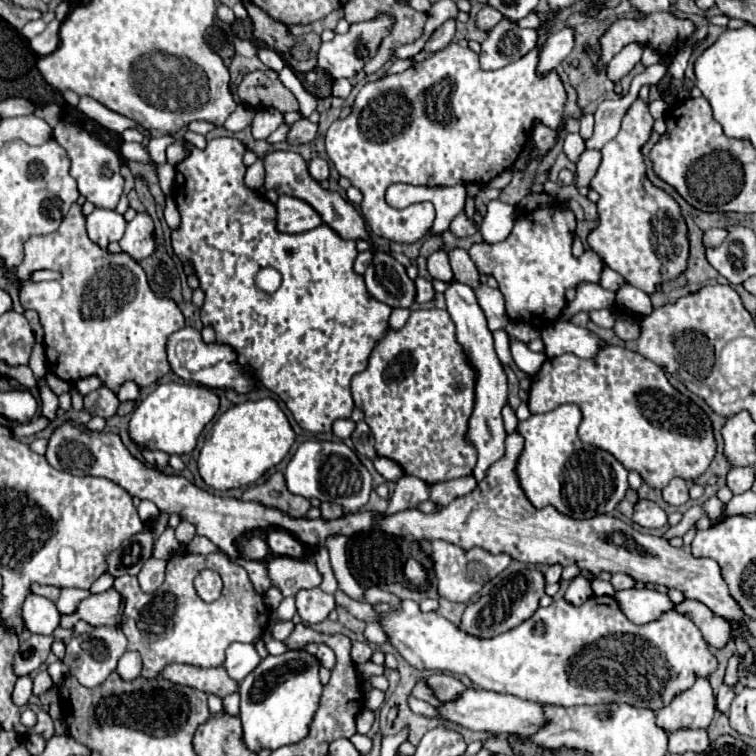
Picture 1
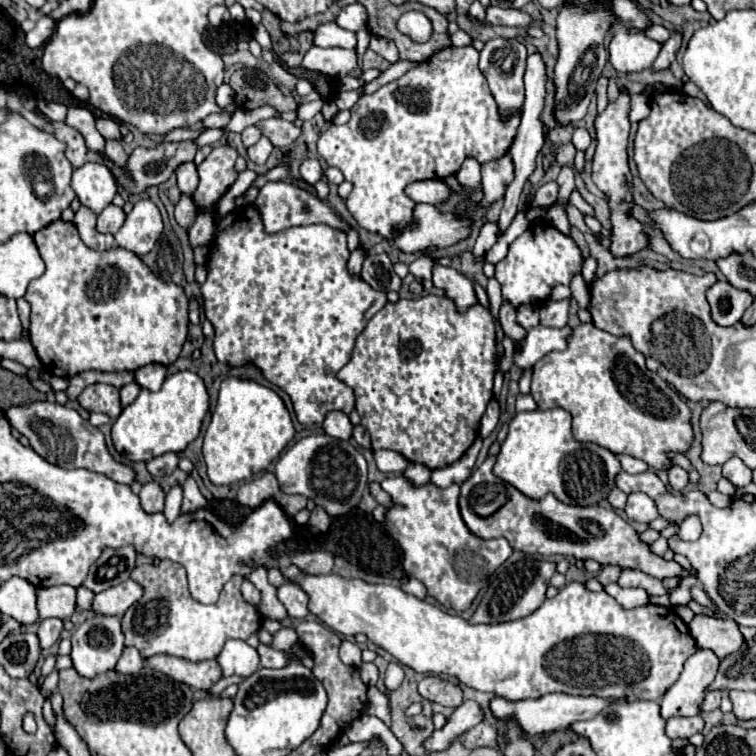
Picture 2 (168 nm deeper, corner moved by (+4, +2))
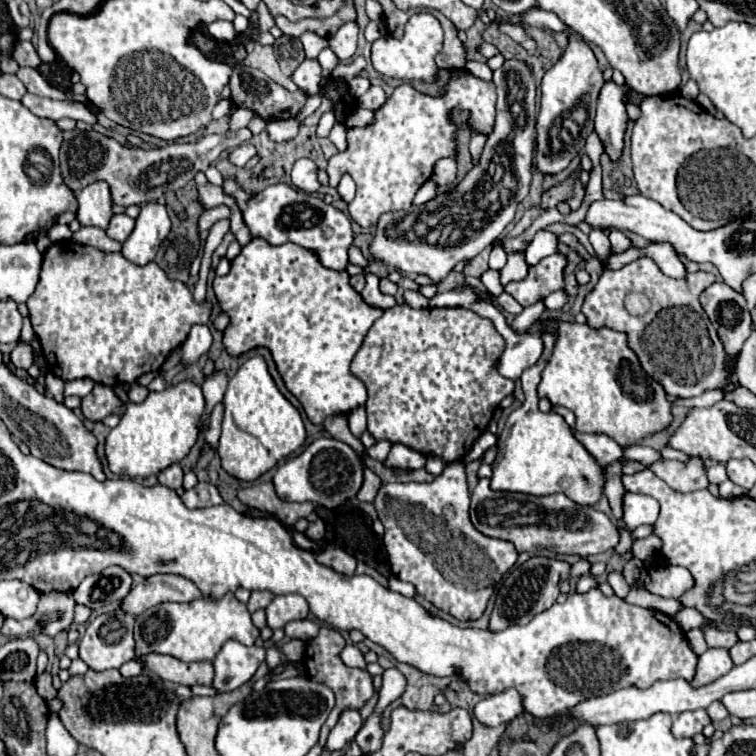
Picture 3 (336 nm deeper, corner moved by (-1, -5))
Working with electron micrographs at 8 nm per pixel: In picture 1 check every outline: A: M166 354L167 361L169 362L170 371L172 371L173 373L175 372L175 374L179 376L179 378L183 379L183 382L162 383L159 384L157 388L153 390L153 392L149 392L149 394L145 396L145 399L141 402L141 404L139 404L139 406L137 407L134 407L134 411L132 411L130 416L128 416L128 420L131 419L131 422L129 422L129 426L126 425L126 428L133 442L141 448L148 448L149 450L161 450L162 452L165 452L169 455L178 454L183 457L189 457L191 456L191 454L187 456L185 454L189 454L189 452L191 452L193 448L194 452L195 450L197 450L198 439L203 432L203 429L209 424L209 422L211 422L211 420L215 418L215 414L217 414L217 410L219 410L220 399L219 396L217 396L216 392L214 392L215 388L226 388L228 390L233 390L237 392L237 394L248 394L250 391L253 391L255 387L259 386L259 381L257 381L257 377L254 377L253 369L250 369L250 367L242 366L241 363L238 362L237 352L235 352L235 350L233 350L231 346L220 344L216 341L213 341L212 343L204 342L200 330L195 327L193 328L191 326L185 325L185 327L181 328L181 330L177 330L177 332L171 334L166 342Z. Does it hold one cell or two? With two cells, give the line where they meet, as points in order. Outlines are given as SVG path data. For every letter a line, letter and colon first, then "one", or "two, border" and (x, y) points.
A: two, border (183, 381), (197, 383), (214, 390)

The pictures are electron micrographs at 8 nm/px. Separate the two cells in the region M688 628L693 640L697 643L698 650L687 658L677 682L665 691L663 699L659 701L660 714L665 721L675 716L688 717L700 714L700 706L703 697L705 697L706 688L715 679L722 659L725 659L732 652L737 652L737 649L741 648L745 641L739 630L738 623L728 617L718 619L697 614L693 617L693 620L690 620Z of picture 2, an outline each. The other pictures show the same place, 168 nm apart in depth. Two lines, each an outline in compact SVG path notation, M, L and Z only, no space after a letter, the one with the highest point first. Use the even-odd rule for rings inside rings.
M697 614L690 620L688 628L698 648L711 650L720 659L737 652L745 641L738 623L728 617L718 619Z
M698 648L687 658L681 675L660 699L660 714L665 721L675 716L696 716L701 713L700 706L706 688L715 679L722 659L715 652Z

